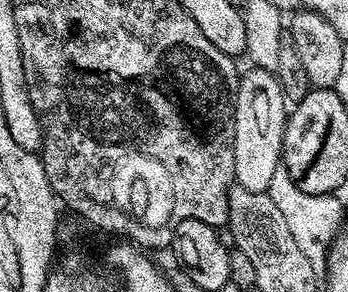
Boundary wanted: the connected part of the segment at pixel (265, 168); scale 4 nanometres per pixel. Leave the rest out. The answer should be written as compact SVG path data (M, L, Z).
M256 66L246 73L234 92L232 113L234 123L234 180L252 193L266 192L272 174L280 167L283 130L286 127L288 106L282 88L273 73Z

